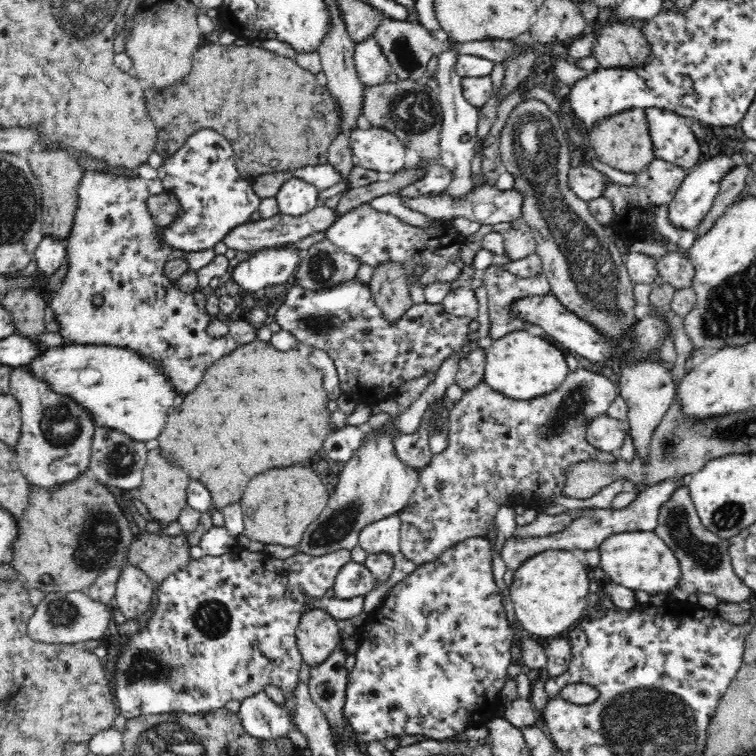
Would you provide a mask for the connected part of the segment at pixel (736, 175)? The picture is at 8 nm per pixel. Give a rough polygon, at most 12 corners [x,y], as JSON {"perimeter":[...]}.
{"perimeter":[[743,164],[722,178],[714,204],[693,230],[696,239],[739,200],[747,186]]}

